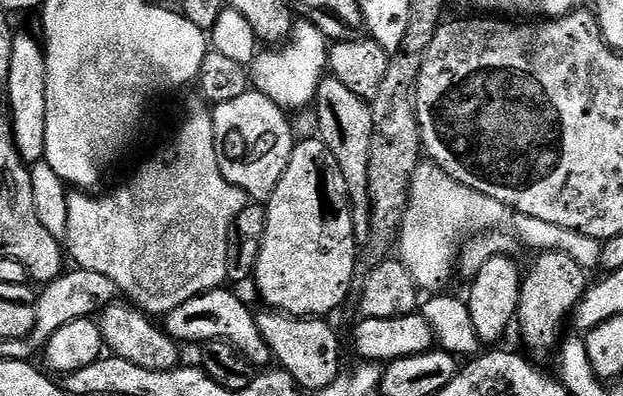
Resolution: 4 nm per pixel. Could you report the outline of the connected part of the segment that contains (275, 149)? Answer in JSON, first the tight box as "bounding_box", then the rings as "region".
{"bounding_box":[211,88,297,199],"region":[[[251,88],[245,96],[237,96],[237,100],[214,107],[211,119],[221,176],[225,176],[229,184],[244,190],[248,199],[270,198],[295,151],[297,138],[288,115],[269,100],[269,96]]]}

